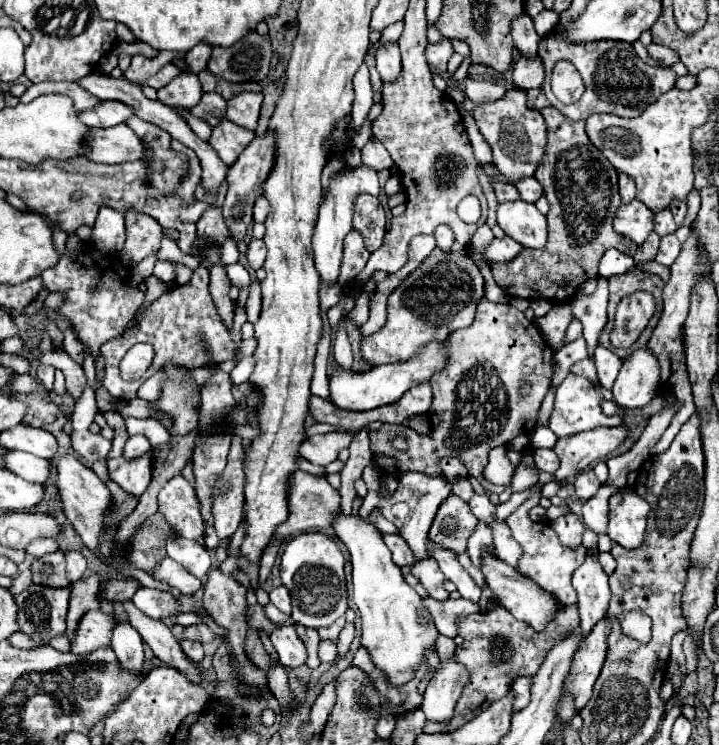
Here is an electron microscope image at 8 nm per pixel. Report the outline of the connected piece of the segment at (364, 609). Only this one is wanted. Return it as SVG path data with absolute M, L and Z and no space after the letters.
M338 514L334 518L334 530L336 530L336 536L346 544L346 548L350 550L350 556L352 556L354 602L360 610L360 620L362 620L362 640L360 640L360 644L368 650L374 666L384 672L388 682L392 686L402 686L402 684L406 684L414 678L414 674L418 672L420 662L426 660L426 652L434 650L434 644L436 644L436 638L438 638L440 632L436 630L430 612L422 604L422 598L416 594L414 588L410 588L406 584L400 568L392 562L392 554L390 554L388 546L384 544L382 534L372 524L364 522L362 516L358 516L358 514L352 514L352 516Z

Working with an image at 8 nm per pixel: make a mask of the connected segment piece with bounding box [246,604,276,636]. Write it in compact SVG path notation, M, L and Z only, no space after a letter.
M254 604L254 606L248 606L248 610L246 610L246 616L248 616L248 626L250 628L254 628L256 632L266 632L268 636L274 632L274 624L266 618L266 614L264 614L264 606L260 606L260 604Z

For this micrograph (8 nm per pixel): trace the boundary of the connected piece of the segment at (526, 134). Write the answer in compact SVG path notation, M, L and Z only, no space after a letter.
M510 88L500 100L488 102L484 106L476 106L474 120L478 124L480 134L492 148L494 164L502 178L508 184L516 184L522 178L534 176L538 162L542 160L544 146L546 146L546 124L538 110L528 108L526 90Z

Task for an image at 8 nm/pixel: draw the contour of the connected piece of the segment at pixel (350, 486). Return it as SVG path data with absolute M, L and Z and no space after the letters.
M368 428L360 430L352 444L350 444L350 458L344 466L344 470L340 472L342 476L342 488L340 488L340 496L342 500L354 500L356 490L354 490L354 480L362 476L362 470L372 462L374 454L370 452L370 442L368 442Z

